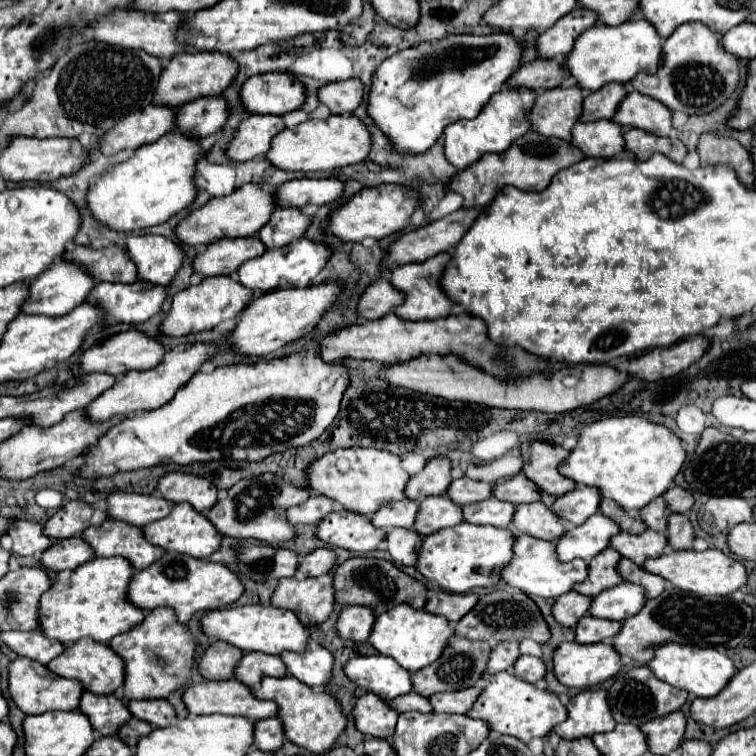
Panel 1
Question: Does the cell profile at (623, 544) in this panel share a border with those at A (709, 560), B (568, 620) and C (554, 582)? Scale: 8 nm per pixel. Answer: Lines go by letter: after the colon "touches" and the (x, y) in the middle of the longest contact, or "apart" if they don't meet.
A: touches (654, 557)
B: apart
C: apart

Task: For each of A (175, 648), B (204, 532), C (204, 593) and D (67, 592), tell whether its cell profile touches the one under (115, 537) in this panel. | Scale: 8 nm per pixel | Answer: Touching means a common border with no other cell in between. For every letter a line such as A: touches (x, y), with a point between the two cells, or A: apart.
A: apart
B: touches (150, 542)
C: touches (150, 564)
D: touches (119, 557)

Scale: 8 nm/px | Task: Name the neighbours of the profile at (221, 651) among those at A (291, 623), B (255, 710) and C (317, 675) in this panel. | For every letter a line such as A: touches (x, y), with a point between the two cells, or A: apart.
A: touches (228, 644)
B: touches (219, 680)
C: apart

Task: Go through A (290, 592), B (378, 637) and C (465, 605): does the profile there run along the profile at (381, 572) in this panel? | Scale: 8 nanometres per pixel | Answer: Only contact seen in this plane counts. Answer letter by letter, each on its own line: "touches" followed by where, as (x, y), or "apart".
A: touches (333, 595)
B: touches (400, 605)
C: touches (426, 600)

